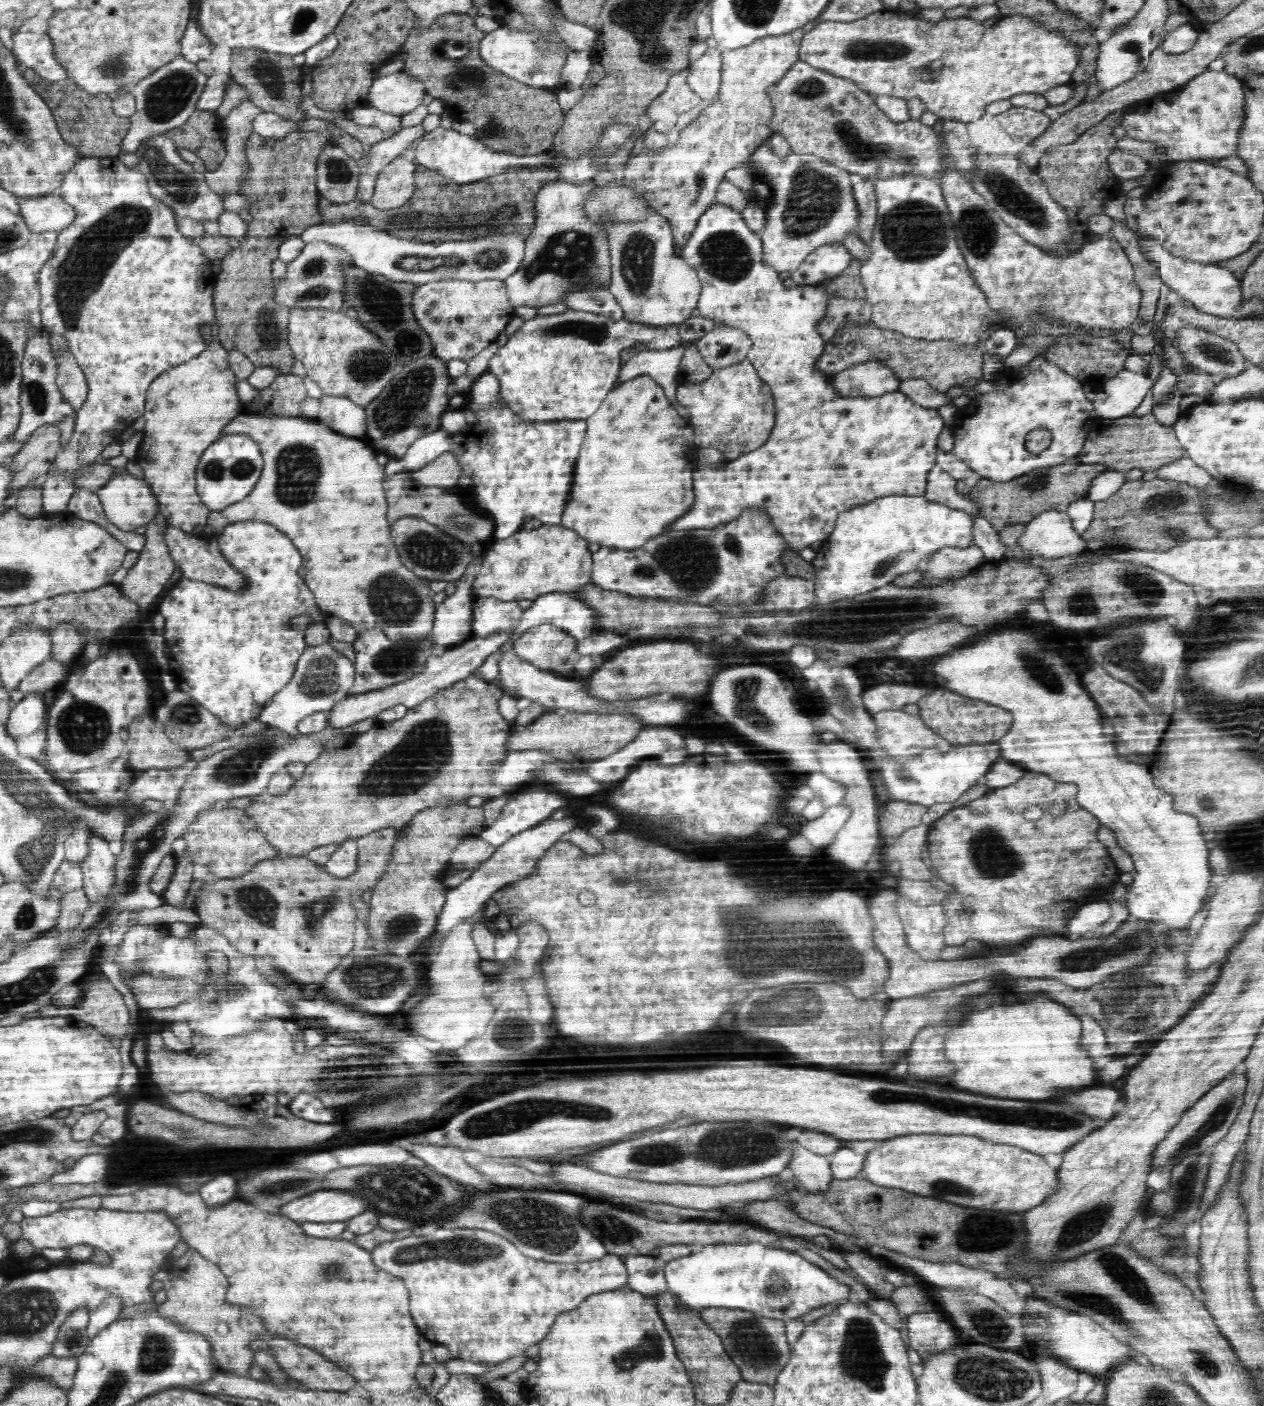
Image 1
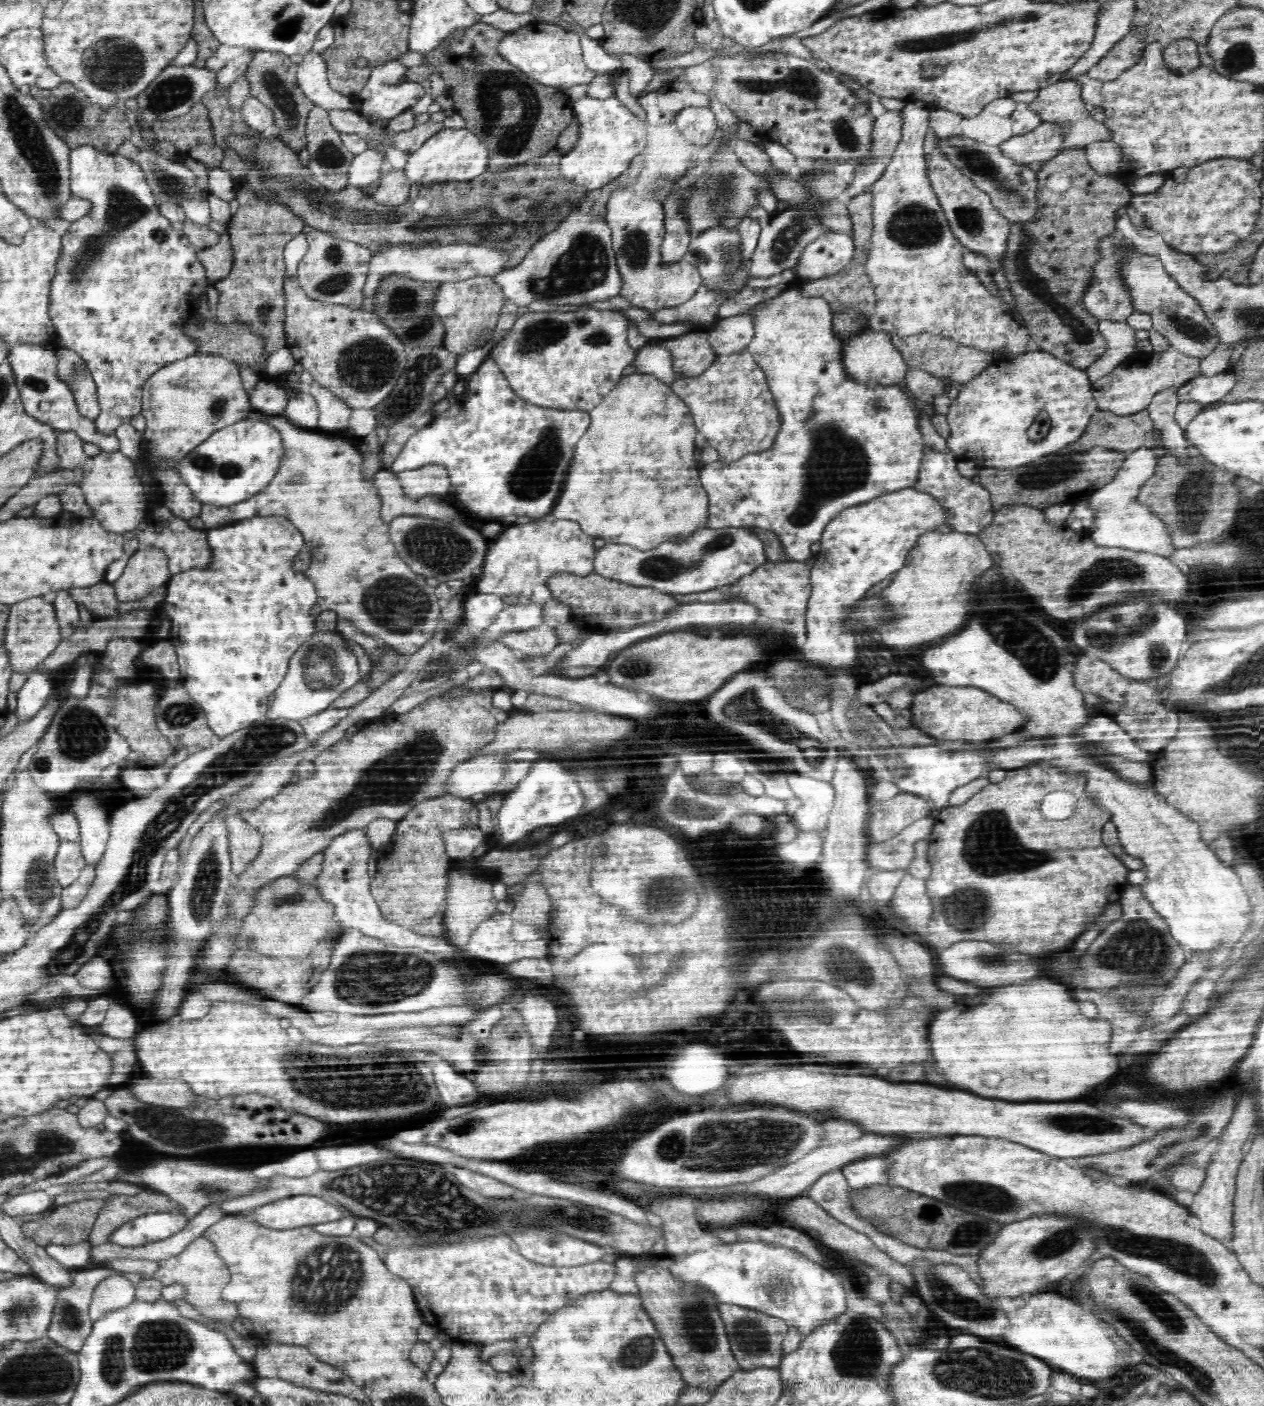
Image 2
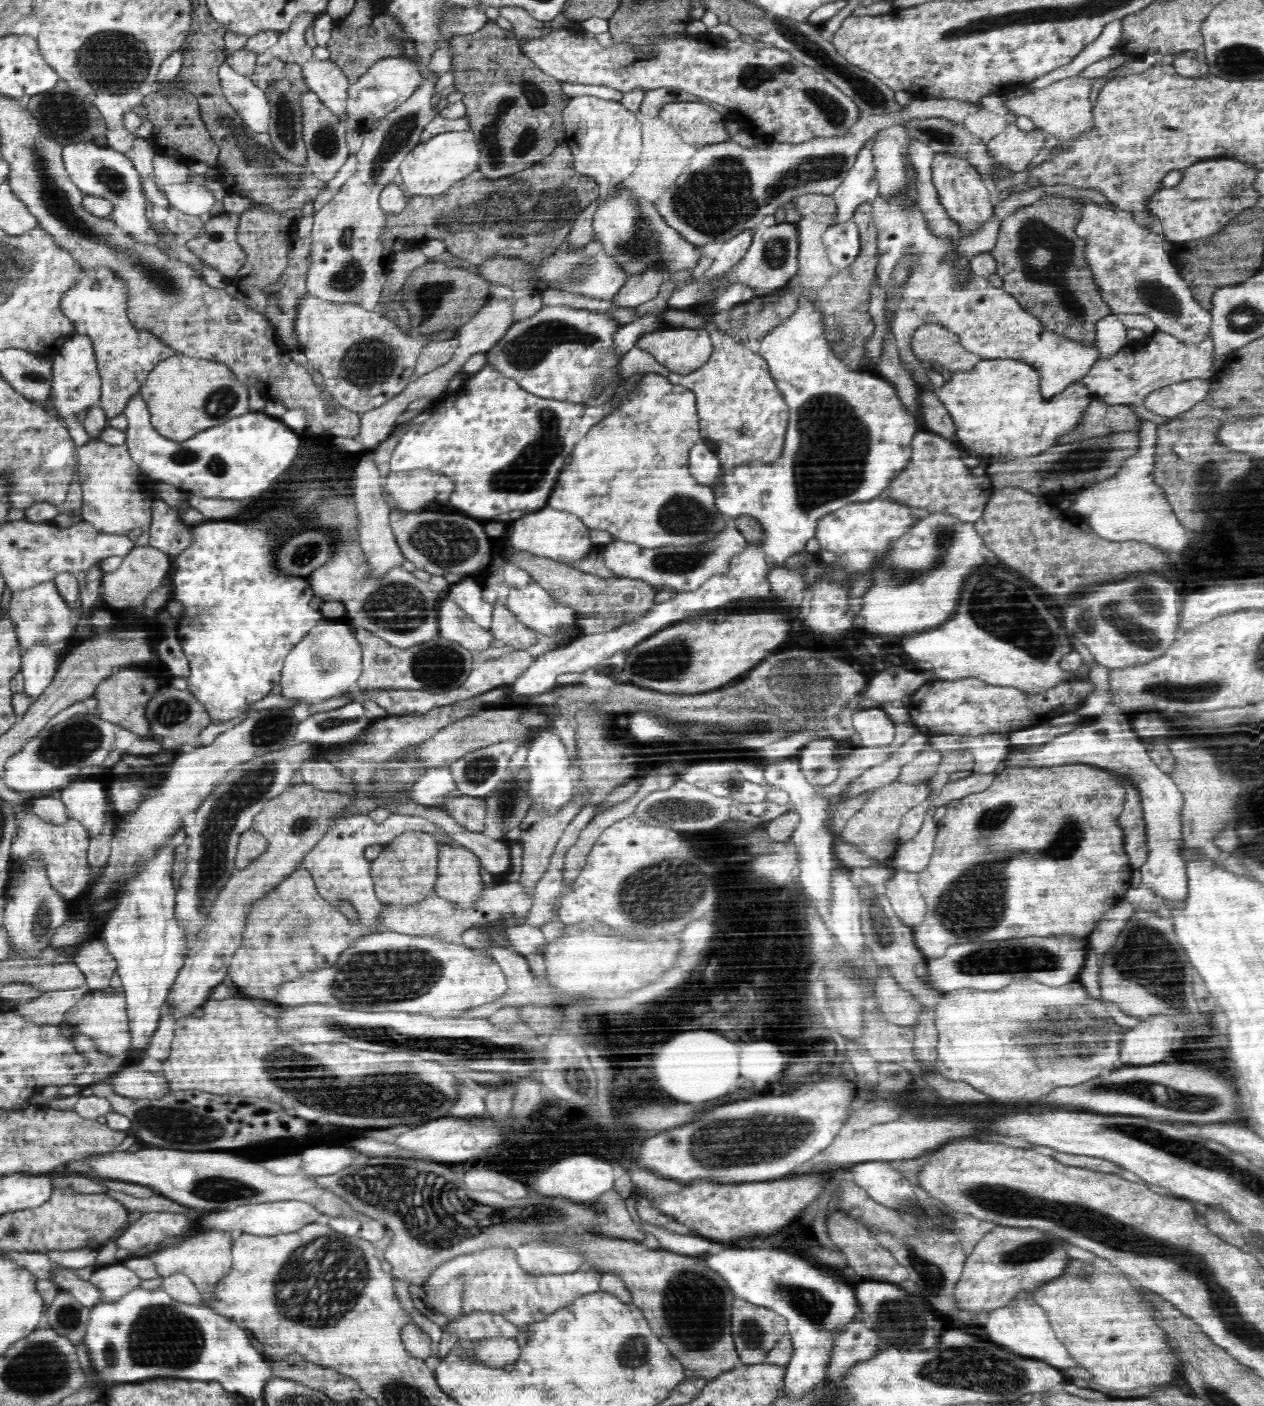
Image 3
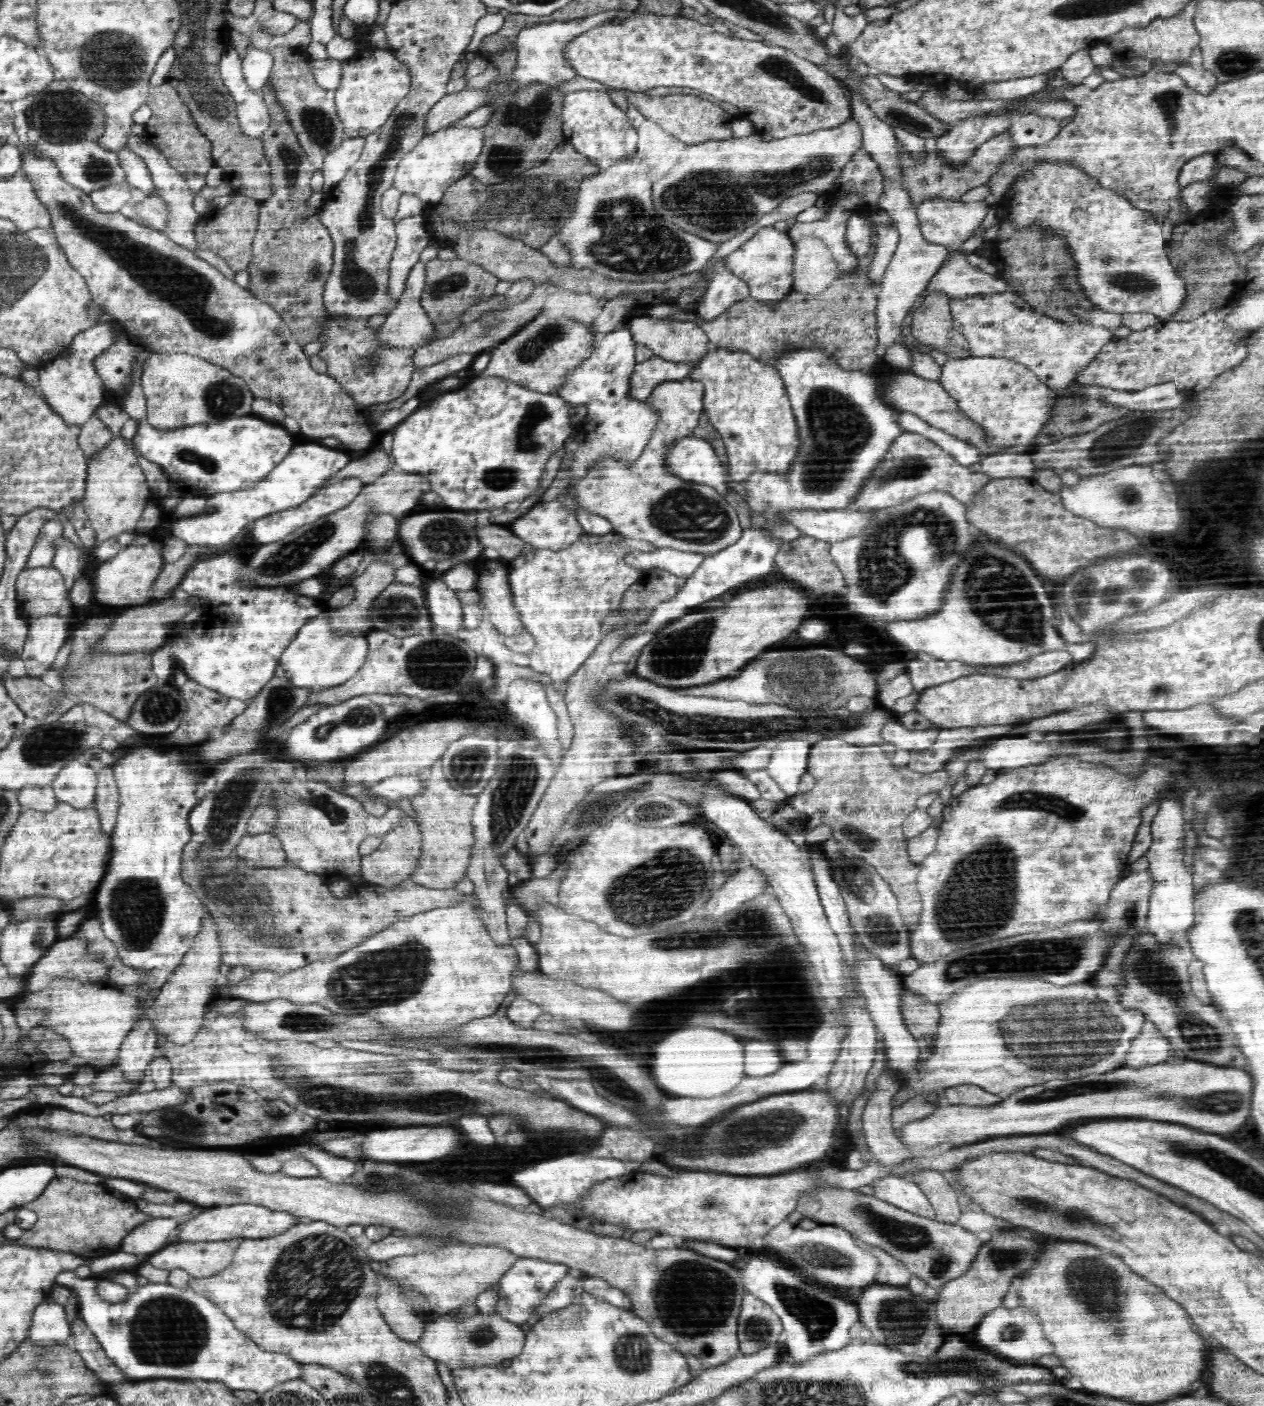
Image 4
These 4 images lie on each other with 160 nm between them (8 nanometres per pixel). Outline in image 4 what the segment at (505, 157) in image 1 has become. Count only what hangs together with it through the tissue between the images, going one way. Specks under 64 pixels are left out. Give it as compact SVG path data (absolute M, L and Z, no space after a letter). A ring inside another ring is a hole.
M577 90L566 93L561 107L565 142L576 152L588 157L600 172L615 166L626 155L632 155L639 144L637 131L632 127L627 111L622 110L606 91ZM446 128L425 136L425 138L400 162L393 186L402 194L414 194L428 205L438 204L446 190L460 177L471 175L472 168L484 146L484 128Z

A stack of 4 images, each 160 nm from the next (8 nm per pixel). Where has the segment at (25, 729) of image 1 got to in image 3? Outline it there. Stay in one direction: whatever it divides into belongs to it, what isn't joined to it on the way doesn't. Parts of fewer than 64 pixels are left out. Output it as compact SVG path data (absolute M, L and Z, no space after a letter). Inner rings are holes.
M48 645L30 648L22 656L20 672L24 675L24 694L31 700L35 701L48 689L56 675L61 657Z

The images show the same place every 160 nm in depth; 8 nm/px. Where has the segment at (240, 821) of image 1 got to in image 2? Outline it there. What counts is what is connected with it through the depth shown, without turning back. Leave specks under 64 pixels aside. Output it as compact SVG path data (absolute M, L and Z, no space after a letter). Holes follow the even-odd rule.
M238 814L227 816L223 822L227 828L231 871L236 877L248 870L249 863L256 860L262 848L263 838L258 829L250 826Z

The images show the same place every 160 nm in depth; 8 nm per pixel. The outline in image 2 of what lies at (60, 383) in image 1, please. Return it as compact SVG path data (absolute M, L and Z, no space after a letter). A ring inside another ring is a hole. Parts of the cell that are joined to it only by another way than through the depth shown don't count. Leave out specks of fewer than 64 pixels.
M59 346L56 348L57 375L73 392L80 415L95 420L100 414L97 388L85 363L75 350Z

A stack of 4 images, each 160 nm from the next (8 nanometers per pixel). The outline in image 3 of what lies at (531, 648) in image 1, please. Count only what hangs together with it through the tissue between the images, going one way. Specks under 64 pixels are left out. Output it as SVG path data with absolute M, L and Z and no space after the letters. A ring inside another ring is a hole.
M494 604L494 606L492 632L495 643L510 645L516 650L526 650L536 644L539 635L535 630L520 623L518 617L503 604Z

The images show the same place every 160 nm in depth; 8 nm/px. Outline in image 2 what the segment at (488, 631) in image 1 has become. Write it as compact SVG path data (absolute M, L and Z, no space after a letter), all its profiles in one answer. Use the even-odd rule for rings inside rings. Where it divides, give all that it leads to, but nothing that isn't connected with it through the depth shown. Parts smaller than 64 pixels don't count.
M480 594L465 595L464 624L472 635L480 636L490 625L494 624L502 610L508 606L501 596Z

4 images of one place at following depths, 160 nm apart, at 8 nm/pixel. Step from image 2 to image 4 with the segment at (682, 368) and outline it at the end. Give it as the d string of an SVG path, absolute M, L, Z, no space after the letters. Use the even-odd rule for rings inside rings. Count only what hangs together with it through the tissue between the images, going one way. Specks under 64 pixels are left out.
M644 314L640 317L632 317L626 322L632 333L633 341L636 344L644 344L652 350L654 356L663 358L670 362L690 364L702 360L711 350L711 341L708 335L695 322L689 320L670 320L669 318L657 319Z

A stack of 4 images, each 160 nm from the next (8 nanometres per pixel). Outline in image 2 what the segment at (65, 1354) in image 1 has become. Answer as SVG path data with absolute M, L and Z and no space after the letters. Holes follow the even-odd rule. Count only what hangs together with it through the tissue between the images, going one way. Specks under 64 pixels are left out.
M110 1267L75 1272L72 1270L71 1278L73 1283L58 1290L58 1300L56 1300L56 1306L54 1306L52 1312L52 1322L48 1326L47 1336L56 1344L72 1352L78 1352L84 1346L85 1339L88 1338L93 1326L89 1315L89 1306L94 1294L94 1288L98 1286L98 1282L102 1282L110 1274L112 1274Z

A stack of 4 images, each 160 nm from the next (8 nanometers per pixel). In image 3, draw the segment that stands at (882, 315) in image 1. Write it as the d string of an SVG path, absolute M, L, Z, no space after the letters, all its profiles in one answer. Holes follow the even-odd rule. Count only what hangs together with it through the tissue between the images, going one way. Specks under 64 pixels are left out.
M906 138L906 144L902 146L902 155L904 155L905 184L908 188L892 198L885 200L879 193L877 198L871 203L872 222L877 229L877 258L878 264L875 270L879 288L887 292L890 296L892 292L892 277L895 267L903 260L908 252L913 252L918 258L916 266L912 268L910 276L899 286L899 297L893 304L893 315L889 320L891 334L894 335L895 345L901 361L911 372L911 377L917 386L928 386L929 380L926 375L926 369L921 367L920 361L914 356L911 349L911 338L914 332L926 322L939 323L944 328L952 331L959 336L959 343L970 352L977 354L982 359L1014 359L1017 361L1026 361L1036 372L1040 373L1040 395L1044 399L1050 399L1059 392L1062 392L1068 385L1075 383L1086 376L1086 373L1092 368L1092 365L1099 360L1099 347L1095 342L1084 343L1076 342L1075 339L1067 338L1066 335L1056 334L1055 331L1048 330L1043 326L1039 318L1030 314L1020 306L1016 299L1008 294L1003 288L997 288L990 283L987 278L982 276L970 276L967 279L960 279L961 272L955 268L955 264L946 262L946 256L950 252L950 239L936 235L930 229L928 219L920 211L918 204L918 194L916 186L916 172L913 170L909 159L907 158L909 147L914 139Z

